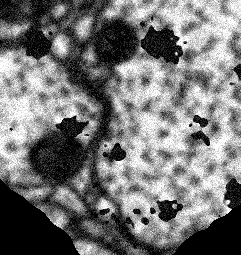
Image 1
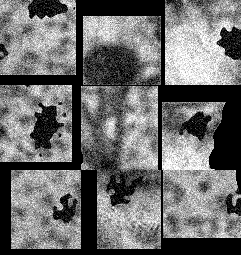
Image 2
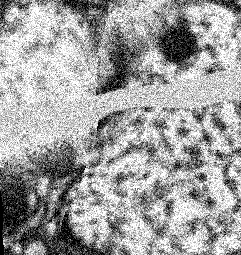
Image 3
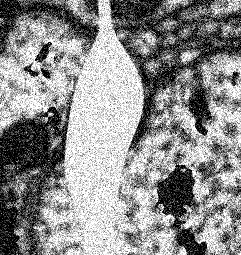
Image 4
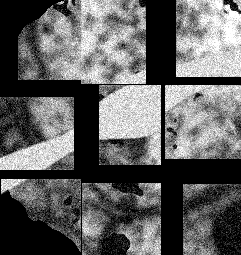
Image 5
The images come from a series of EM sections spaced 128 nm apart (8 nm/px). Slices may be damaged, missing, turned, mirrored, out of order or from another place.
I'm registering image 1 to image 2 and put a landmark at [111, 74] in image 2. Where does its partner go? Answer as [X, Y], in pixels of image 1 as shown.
[58, 161]

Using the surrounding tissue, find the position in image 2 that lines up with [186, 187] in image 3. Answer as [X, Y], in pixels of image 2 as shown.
[70, 184]

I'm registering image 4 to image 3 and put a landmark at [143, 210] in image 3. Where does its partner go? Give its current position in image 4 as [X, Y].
[159, 236]

